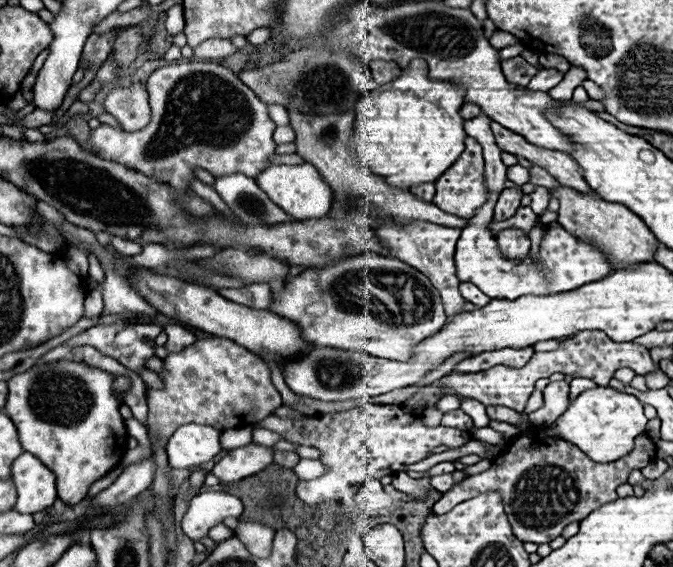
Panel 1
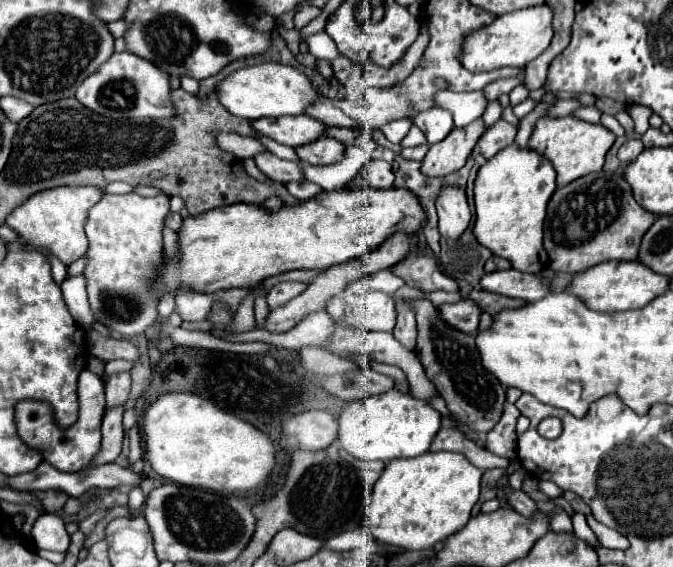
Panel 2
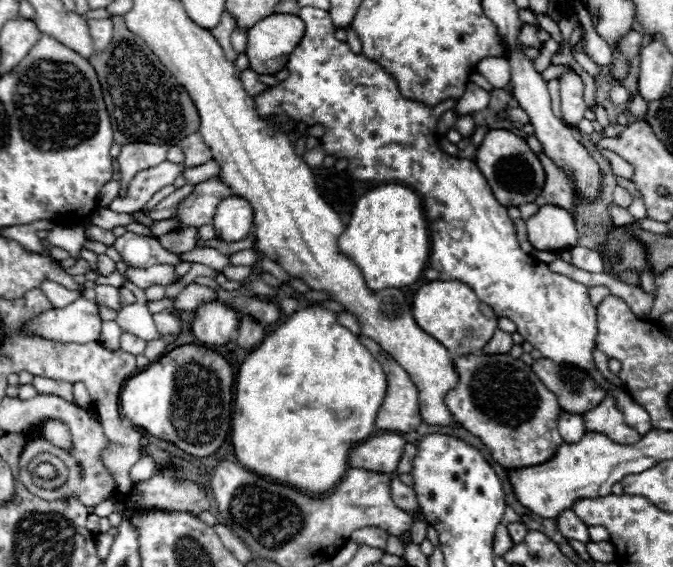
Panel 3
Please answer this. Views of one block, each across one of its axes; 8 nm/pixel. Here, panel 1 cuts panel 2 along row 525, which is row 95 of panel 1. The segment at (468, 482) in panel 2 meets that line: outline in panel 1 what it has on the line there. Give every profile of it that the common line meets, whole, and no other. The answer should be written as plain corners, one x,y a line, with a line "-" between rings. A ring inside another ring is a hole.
414,58
408,64
408,68
400,72
400,76
362,96
356,103
354,144
356,144
358,160
370,170
374,170
376,174
384,176
386,182
392,186
412,188
420,182
434,182
464,152
466,132
464,132
464,118
460,116
464,96
466,96
466,90
462,84
430,80
426,60

